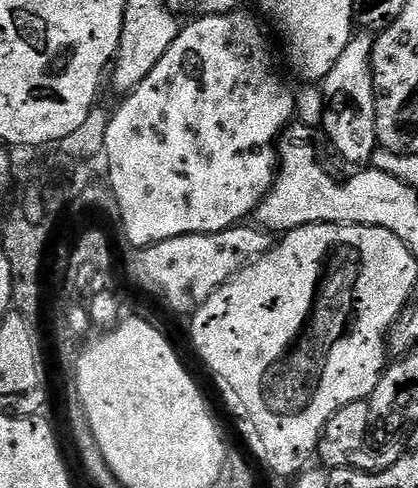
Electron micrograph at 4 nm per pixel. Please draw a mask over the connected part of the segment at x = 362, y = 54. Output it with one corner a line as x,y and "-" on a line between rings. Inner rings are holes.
369,31
354,32
347,47
339,54
335,67
327,71
319,88
324,97
320,128
325,129
333,149
349,165
365,167
379,149
377,139
377,88
373,82
374,34

